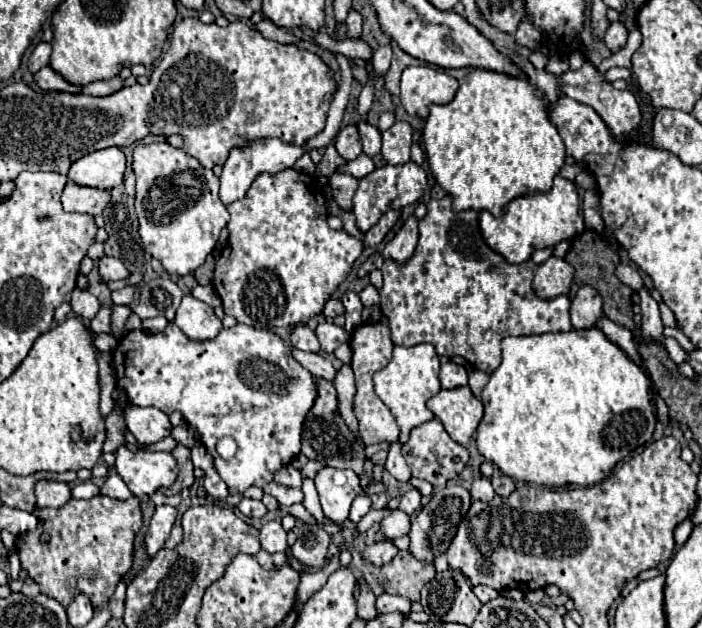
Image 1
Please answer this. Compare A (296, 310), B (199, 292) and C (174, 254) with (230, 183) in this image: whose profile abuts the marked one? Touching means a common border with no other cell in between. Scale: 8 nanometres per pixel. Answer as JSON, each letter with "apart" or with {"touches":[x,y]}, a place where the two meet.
{"A":{"touches":[255,178]},"B":"apart","C":{"touches":[218,194]}}

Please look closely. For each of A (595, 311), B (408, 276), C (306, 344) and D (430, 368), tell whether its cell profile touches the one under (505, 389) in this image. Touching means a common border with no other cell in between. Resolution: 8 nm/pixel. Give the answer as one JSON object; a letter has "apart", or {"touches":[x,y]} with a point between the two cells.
{"A":{"touches":[583,329]},"B":{"touches":[523,335]},"C":"apart","D":"apart"}

